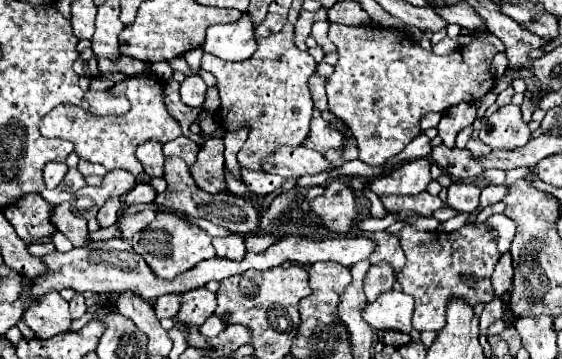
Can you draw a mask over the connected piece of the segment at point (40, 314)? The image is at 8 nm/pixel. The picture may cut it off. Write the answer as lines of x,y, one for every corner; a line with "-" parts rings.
56,290
42,294
36,302
32,302
26,308
22,320
34,330
36,338
44,340
70,330
72,322
68,312
68,302

